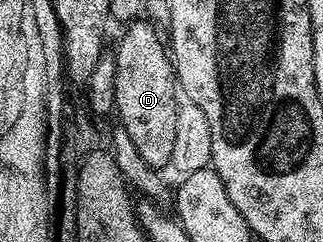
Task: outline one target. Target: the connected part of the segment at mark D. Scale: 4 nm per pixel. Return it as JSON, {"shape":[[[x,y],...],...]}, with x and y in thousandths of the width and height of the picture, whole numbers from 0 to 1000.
{"shape":[[[452,79],[399,91],[387,120],[365,223],[347,236],[359,483],[368,483],[372,521],[396,541],[437,653],[477,698],[502,707],[526,682],[533,624],[545,607],[557,384],[545,364],[539,260],[505,140],[498,153]]]}

